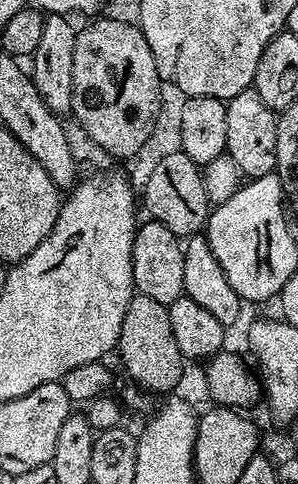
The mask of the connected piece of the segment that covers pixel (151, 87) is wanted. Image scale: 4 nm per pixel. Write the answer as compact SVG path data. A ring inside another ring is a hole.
M95 18L88 28L80 27L75 33L73 46L73 98L71 112L73 120L82 126L93 142L97 142L108 154L108 157L126 156L132 158L137 154L150 136L155 115L159 110L159 71L145 42L145 34L136 24L113 21L108 18Z

